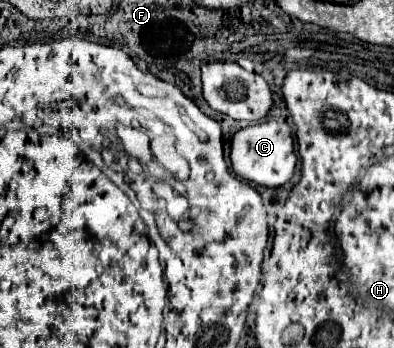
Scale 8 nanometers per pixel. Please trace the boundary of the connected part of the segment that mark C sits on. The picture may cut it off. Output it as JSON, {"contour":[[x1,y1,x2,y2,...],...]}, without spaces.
{"contour":[[265,121,259,125,249,125,239,129,231,139,231,165,233,165,233,171,245,181,251,181,263,187,285,185,293,177,297,167,291,127,285,121]]}

